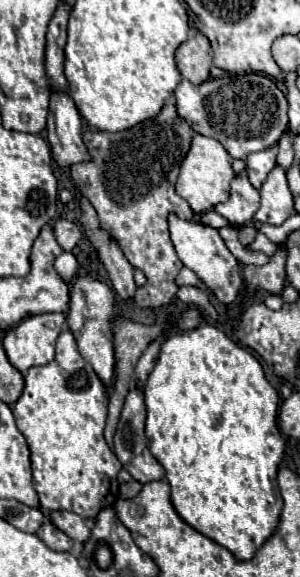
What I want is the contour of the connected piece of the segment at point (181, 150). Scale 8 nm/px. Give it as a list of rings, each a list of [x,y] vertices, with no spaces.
[[[169,99],[157,117],[143,121],[133,129],[117,133],[85,131],[83,143],[91,159],[71,167],[73,181],[93,203],[101,227],[119,241],[129,263],[145,273],[147,281],[137,287],[133,297],[133,303],[141,309],[167,305],[179,289],[175,277],[183,269],[183,263],[169,239],[167,215],[193,213],[189,203],[175,193],[175,179],[179,165],[189,151],[191,133],[193,129],[177,115],[175,101]]]

